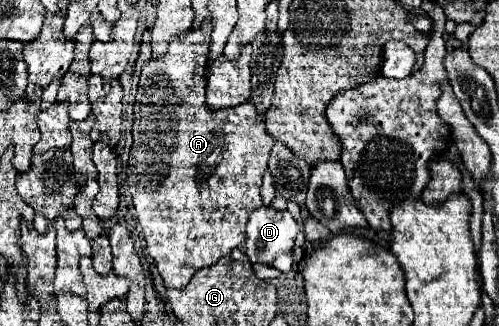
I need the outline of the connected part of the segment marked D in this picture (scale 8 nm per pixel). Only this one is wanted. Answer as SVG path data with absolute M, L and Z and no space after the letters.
M270 206L256 208L246 226L246 256L252 264L272 266L276 256L292 252L300 226L290 212L278 212Z

